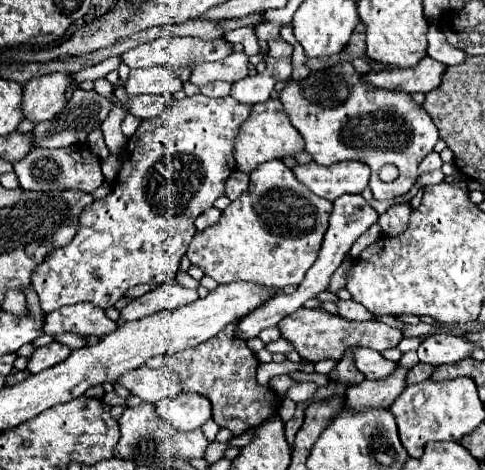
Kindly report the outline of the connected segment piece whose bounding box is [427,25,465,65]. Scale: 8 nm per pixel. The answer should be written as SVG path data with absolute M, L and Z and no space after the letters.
M431 25L431 27L429 27L427 39L429 39L427 55L433 57L435 61L439 61L439 63L443 63L443 65L459 65L459 63L465 61L465 53L461 53L459 49L453 49L453 47L445 41L445 35L443 35L443 31L441 31L437 25Z

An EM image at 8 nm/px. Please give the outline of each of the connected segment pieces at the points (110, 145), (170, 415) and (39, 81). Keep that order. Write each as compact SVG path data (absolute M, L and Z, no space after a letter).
M115 101L115 107L109 111L107 119L101 123L101 131L103 131L103 137L105 137L105 145L111 153L121 153L123 147L127 145L127 137L121 133L119 125L121 121L125 119L127 111L123 111L121 103Z
M181 393L179 397L173 399L163 399L161 403L157 403L157 413L167 419L175 429L179 431L193 431L199 429L207 419L211 419L211 403L207 397L203 395L195 395L195 393Z
M51 73L35 77L23 85L23 113L27 119L41 123L57 115L65 103L65 93L73 85L71 73Z

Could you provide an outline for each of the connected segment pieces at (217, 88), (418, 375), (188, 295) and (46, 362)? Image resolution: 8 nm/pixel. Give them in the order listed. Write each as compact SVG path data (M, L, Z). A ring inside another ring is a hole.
M215 81L215 83L201 87L201 93L207 97L227 97L229 91L231 91L231 85L225 81Z
M418 363L406 376L406 385L415 384L428 379L435 367L423 363Z
M179 271L179 275L175 279L183 287L177 281L173 281L173 283L163 283L163 285L151 289L143 297L133 299L125 309L121 309L121 319L123 321L137 321L137 319L143 319L151 313L173 311L173 309L179 309L179 307L189 305L199 299L199 295L195 291L199 287L199 281L195 281L185 271ZM185 287L189 287L189 289L185 289Z
M53 341L53 343L33 351L33 355L29 357L29 363L27 363L27 371L35 375L43 369L49 369L49 367L65 361L69 355L71 355L71 349L67 345L61 345L61 343Z

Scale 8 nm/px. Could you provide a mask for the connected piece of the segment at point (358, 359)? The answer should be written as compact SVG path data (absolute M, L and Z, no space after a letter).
M365 347L355 349L355 365L365 379L385 379L397 369L397 363L387 361L381 353Z

